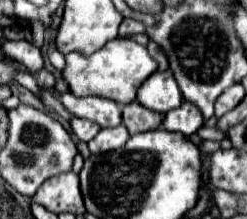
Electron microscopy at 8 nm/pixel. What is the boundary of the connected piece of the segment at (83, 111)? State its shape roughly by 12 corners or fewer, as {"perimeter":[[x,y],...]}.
{"perimeter":[[51,93],[75,115],[99,127],[121,125],[121,105],[103,97]]}

